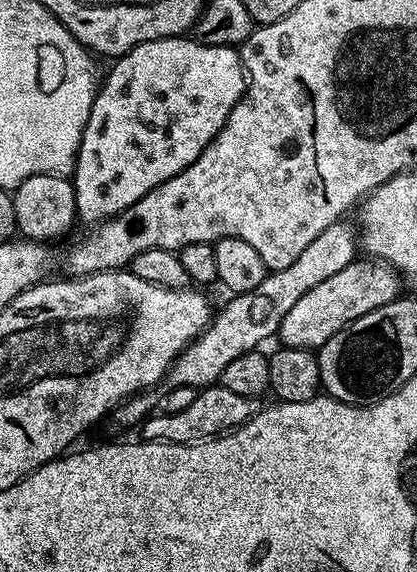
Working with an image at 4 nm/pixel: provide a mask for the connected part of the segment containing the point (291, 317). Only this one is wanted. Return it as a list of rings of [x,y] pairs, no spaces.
[[[356,260],[349,263],[345,268],[341,268],[341,272],[337,272],[337,276],[329,276],[329,280],[325,280],[322,284],[317,284],[317,288],[305,292],[305,296],[301,296],[301,300],[297,300],[297,304],[293,304],[293,308],[285,315],[285,320],[281,320],[281,328],[277,335],[278,341],[281,340],[280,343],[283,346],[318,351],[319,347],[324,346],[333,335],[341,332],[341,328],[345,328],[361,316],[365,316],[365,312],[373,312],[373,308],[389,304],[400,297],[401,275],[399,271],[394,270],[392,266],[382,260],[366,261]]]

